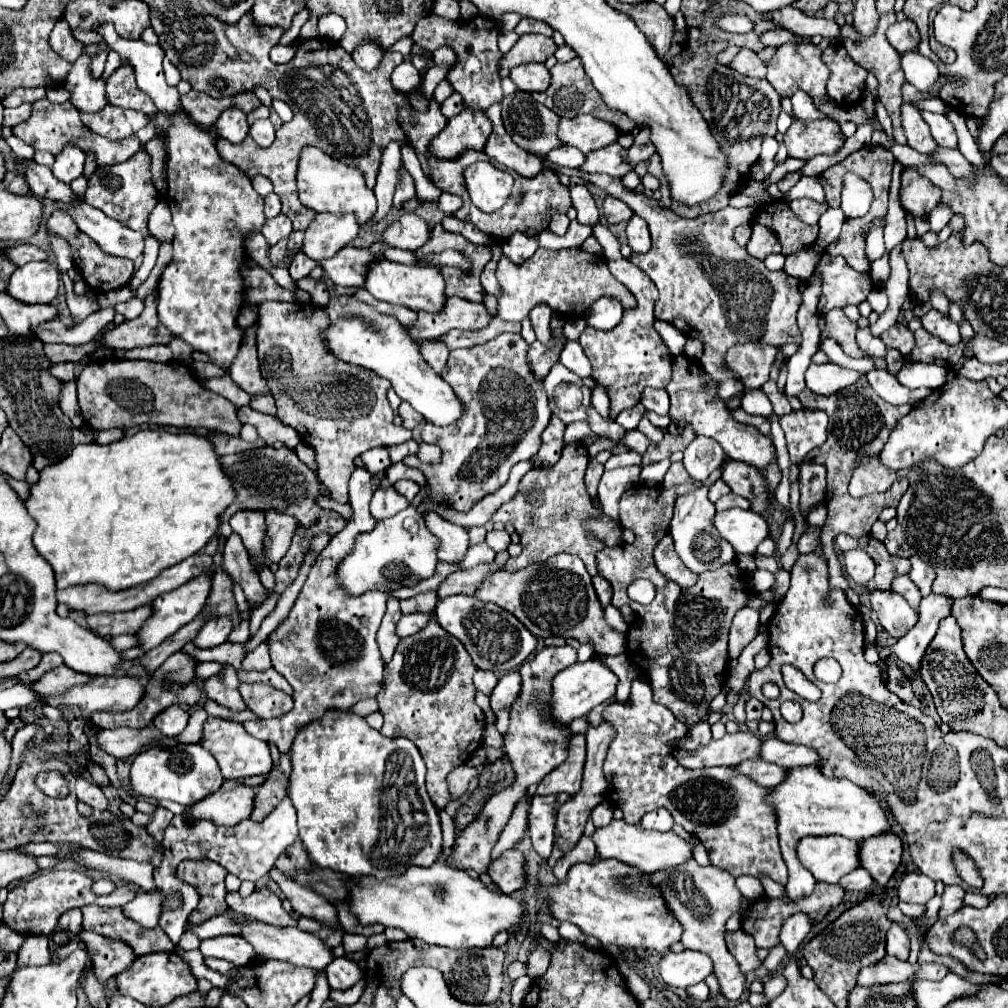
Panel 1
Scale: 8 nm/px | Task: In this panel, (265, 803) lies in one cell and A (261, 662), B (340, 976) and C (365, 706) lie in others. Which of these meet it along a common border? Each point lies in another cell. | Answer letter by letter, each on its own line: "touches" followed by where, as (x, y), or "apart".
A: apart
B: apart
C: apart

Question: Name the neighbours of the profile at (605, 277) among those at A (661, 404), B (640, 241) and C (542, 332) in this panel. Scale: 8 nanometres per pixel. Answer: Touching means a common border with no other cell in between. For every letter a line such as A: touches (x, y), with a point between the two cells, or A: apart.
A: apart
B: apart
C: touches (540, 303)

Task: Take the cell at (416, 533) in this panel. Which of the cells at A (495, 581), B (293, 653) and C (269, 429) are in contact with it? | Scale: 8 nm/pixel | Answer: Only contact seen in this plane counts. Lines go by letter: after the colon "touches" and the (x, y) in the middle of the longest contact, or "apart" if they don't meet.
A: apart
B: touches (345, 557)
C: apart

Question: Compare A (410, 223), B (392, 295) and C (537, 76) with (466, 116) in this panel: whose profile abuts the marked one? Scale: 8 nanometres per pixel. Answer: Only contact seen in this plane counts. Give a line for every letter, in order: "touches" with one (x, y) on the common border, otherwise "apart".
A: apart
B: apart
C: apart

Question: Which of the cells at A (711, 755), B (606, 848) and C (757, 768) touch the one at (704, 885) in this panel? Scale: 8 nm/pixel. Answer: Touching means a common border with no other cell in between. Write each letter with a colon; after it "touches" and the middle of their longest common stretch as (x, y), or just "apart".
A: apart
B: touches (672, 867)
C: apart

